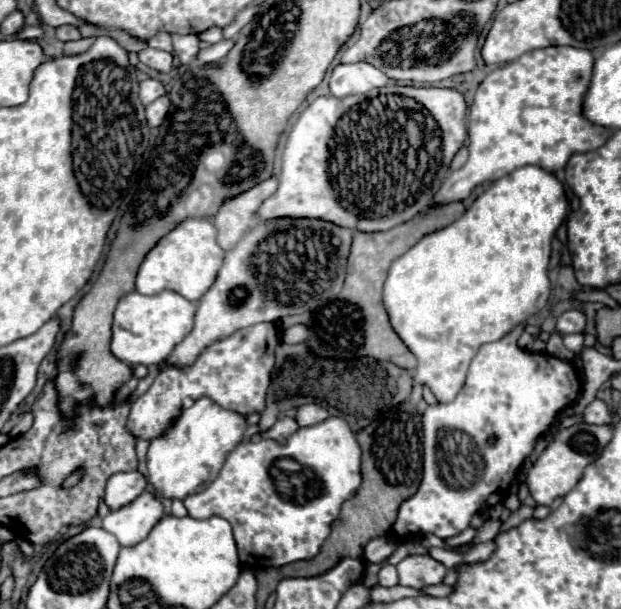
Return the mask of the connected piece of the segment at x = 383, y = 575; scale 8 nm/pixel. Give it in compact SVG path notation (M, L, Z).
M384 563L382 569L380 569L380 573L378 573L378 579L380 579L378 585L382 585L382 587L394 587L394 585L398 585L398 573L396 573L396 567Z

